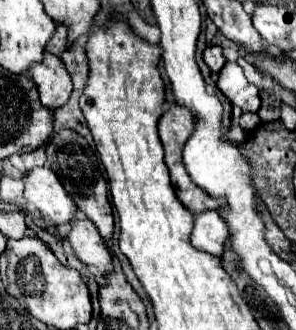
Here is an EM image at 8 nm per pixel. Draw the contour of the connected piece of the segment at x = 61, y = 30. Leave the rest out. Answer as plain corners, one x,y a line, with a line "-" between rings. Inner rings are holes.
58,25
56,33
50,37
50,41
48,41
48,45
46,45
46,51
52,53
52,55
64,53
64,51
68,49
68,45
66,45
66,33
68,33
66,27
64,27
64,25

